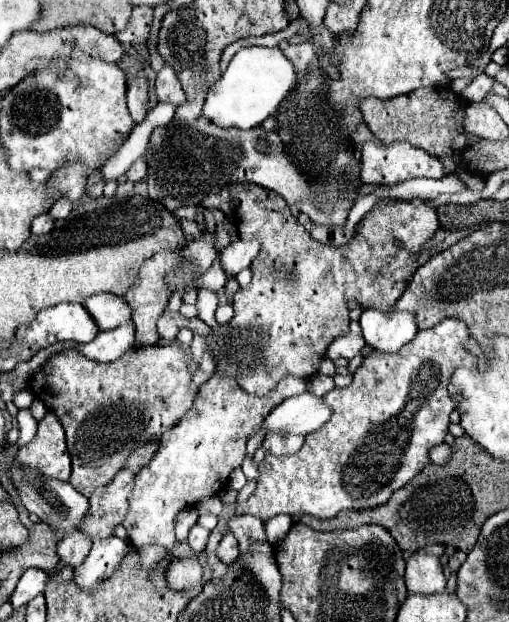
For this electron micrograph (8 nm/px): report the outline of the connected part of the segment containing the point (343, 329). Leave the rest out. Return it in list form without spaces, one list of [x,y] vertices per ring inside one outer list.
[[[236,184],[234,186],[234,220],[238,236],[242,240],[260,242],[260,254],[252,260],[252,282],[246,288],[240,288],[234,296],[234,318],[228,324],[220,324],[218,330],[212,330],[200,318],[182,318],[176,314],[162,314],[158,320],[158,334],[166,340],[174,340],[178,330],[188,328],[202,334],[208,342],[210,352],[214,354],[218,372],[232,376],[242,390],[254,396],[264,396],[286,376],[308,380],[318,372],[326,348],[338,338],[348,334],[348,302],[356,300],[362,308],[390,310],[398,296],[402,296],[410,276],[416,270],[416,258],[422,244],[432,238],[440,228],[436,210],[430,204],[412,204],[412,202],[394,202],[382,206],[382,210],[370,210],[362,222],[360,232],[342,248],[330,248],[318,244],[304,226],[292,216],[286,200],[268,188],[258,184]]]

